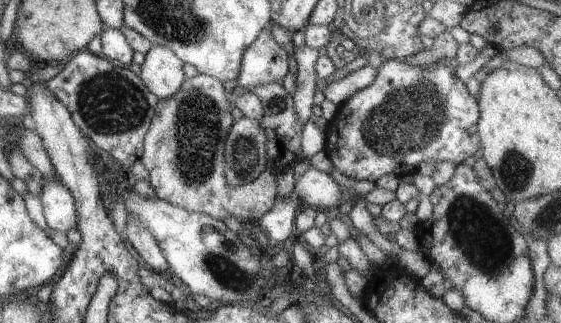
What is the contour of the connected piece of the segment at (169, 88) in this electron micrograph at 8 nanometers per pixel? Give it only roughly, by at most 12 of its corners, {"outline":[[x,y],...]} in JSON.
{"outline":[[155,45],[139,77],[153,95],[174,95],[186,79],[171,49]]}

